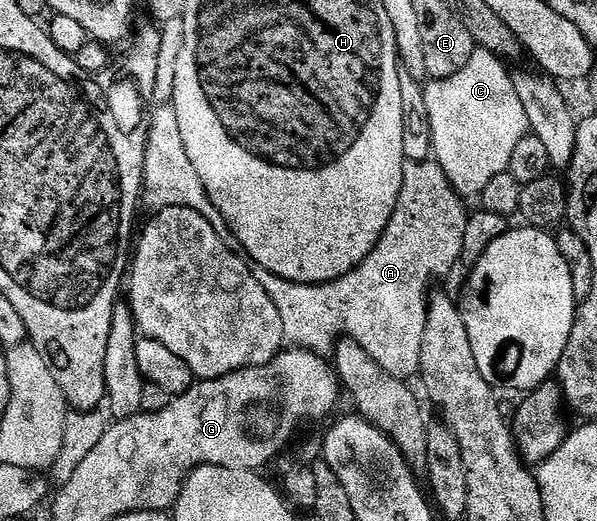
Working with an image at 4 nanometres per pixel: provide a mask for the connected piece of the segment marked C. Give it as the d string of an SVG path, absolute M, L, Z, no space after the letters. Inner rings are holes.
M474 48L471 59L460 71L442 81L430 80L424 93L433 140L432 156L443 167L458 196L480 198L483 187L495 175L509 172L511 155L519 139L530 136L510 66L491 51Z

